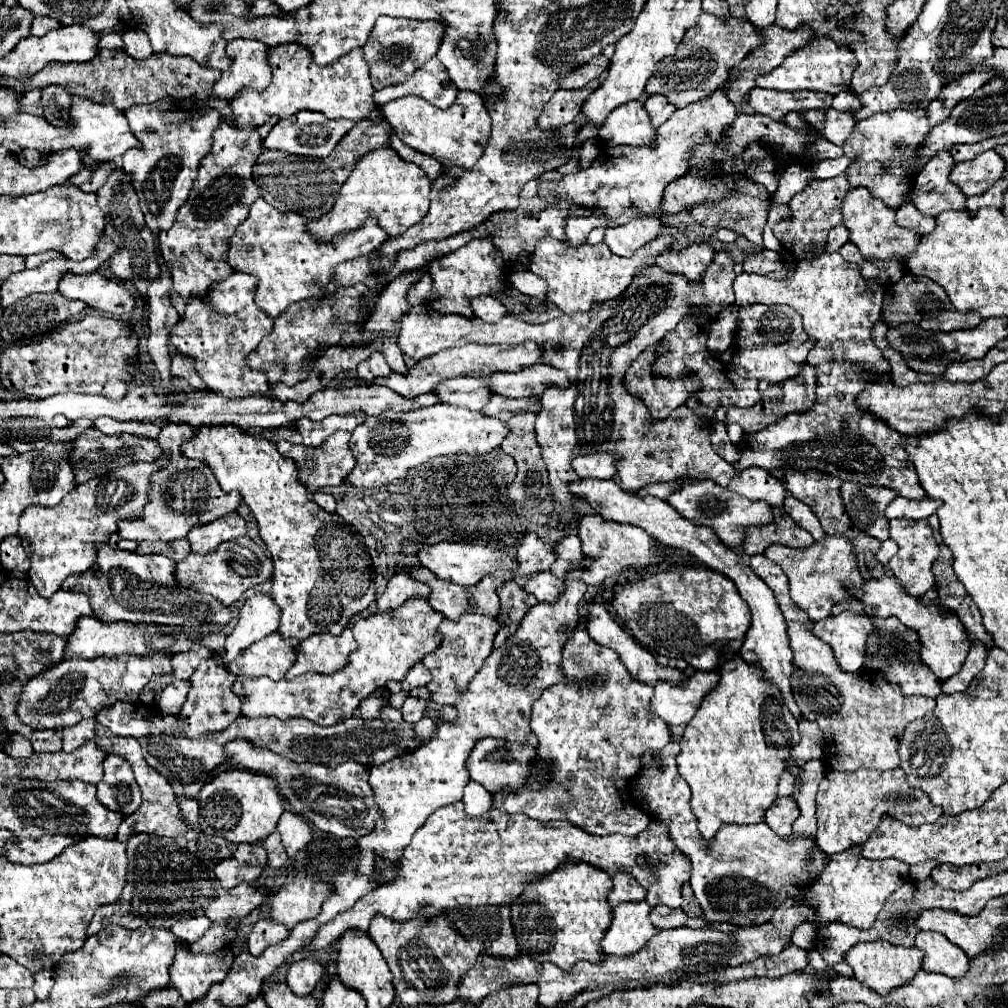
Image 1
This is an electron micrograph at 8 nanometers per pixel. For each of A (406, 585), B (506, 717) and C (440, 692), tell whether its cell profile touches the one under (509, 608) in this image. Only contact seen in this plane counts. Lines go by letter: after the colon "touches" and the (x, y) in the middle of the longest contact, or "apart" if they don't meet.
A: apart
B: touches (517, 628)
C: touches (497, 632)

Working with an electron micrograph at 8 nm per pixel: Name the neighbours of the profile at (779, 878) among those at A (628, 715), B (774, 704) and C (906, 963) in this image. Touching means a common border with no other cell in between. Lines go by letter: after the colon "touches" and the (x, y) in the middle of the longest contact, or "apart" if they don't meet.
A: touches (640, 762)
B: touches (694, 813)
C: apart

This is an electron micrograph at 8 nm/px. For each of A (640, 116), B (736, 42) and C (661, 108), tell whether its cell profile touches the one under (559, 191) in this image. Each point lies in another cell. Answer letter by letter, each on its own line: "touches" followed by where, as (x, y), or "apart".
A: touches (635, 145)
B: touches (703, 98)
C: touches (668, 119)

